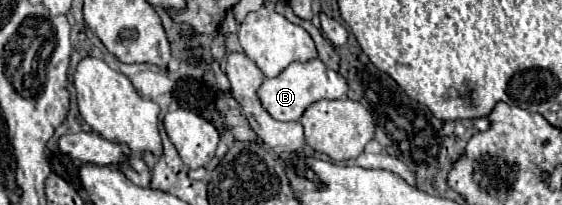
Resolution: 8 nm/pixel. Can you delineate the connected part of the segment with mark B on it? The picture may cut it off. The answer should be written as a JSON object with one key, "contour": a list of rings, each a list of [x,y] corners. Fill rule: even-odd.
{"contour":[[[319,57],[307,63],[291,63],[281,75],[273,79],[265,79],[259,87],[261,105],[269,111],[269,115],[277,121],[299,121],[305,109],[321,99],[343,99],[349,91],[345,77],[333,69],[329,69]]]}

